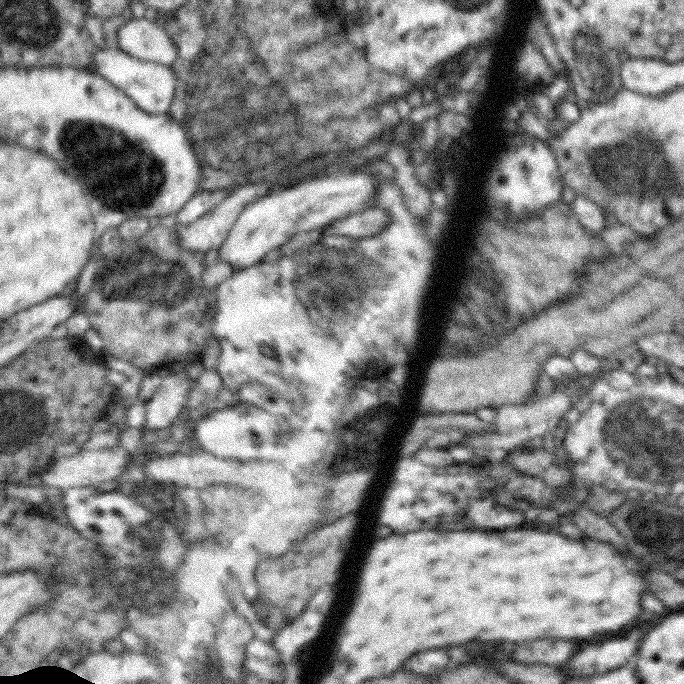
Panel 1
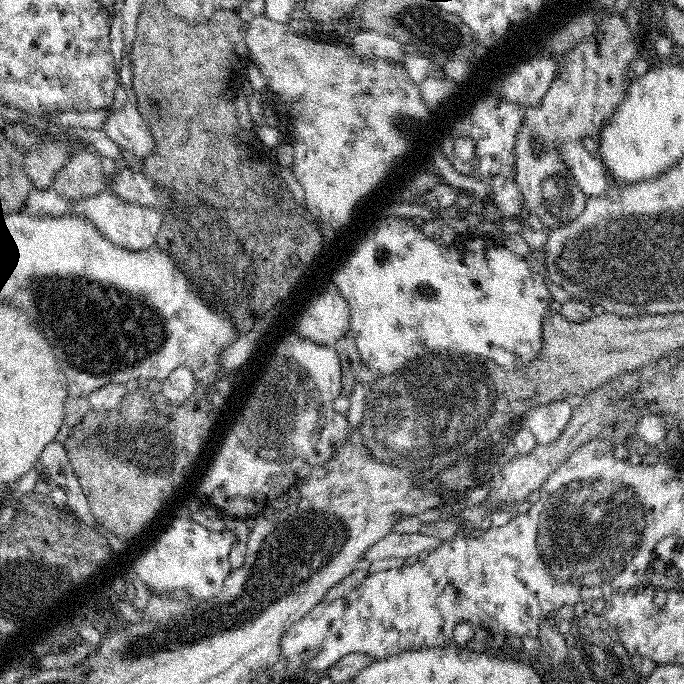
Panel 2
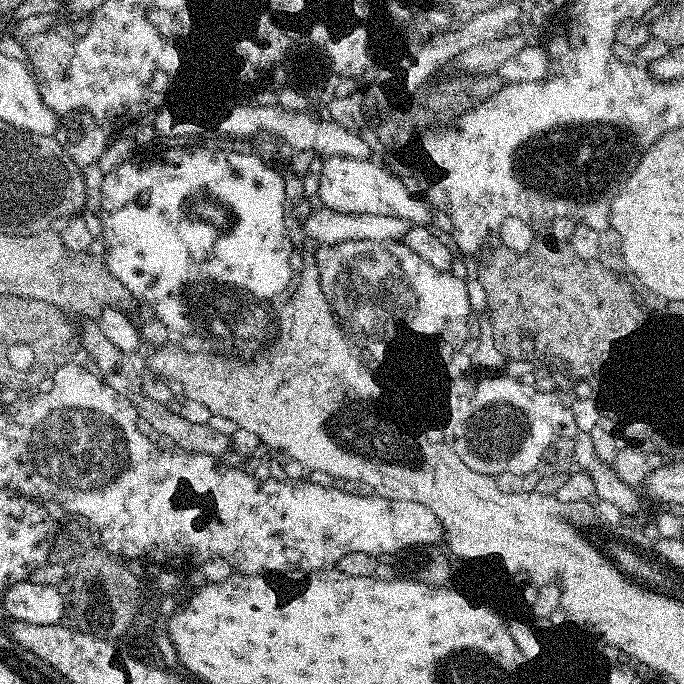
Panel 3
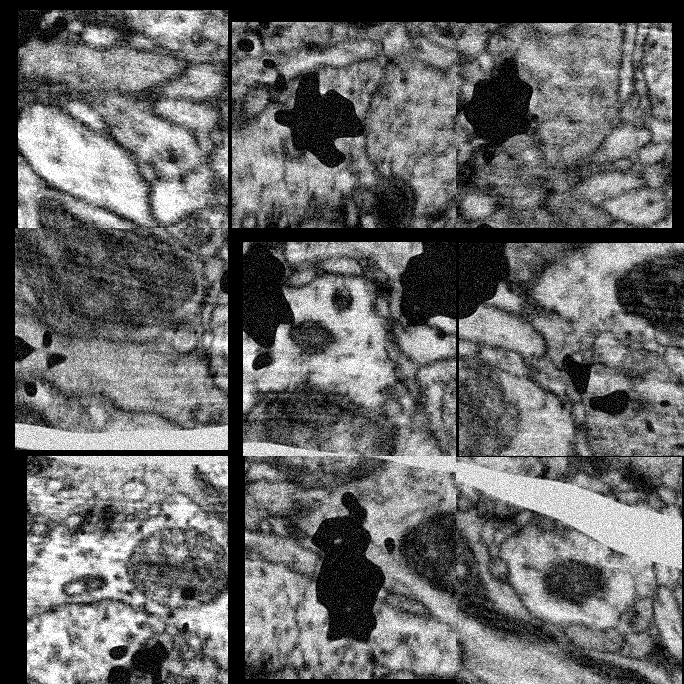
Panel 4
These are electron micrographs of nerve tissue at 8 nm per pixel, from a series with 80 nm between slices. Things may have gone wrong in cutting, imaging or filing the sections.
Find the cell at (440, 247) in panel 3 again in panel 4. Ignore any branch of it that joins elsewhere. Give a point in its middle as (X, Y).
(499, 358)

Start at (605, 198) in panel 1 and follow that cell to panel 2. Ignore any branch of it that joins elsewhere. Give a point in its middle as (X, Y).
(660, 254)

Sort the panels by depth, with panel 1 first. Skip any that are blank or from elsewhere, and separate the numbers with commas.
1, 2, 4, 3

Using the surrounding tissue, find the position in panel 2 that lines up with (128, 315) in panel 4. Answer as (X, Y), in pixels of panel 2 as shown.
(636, 296)

